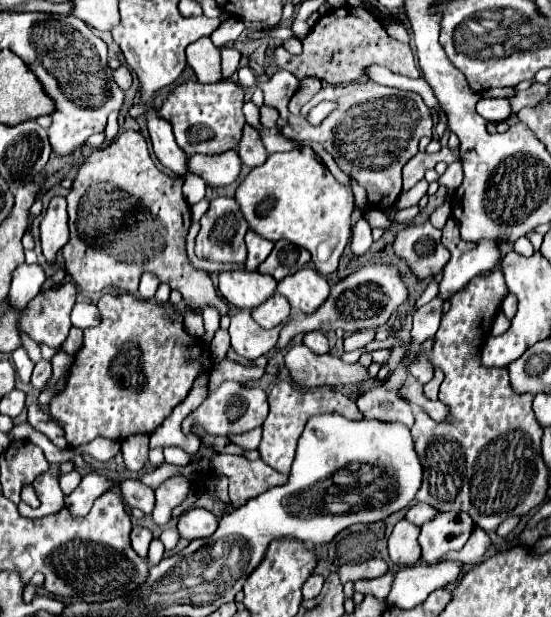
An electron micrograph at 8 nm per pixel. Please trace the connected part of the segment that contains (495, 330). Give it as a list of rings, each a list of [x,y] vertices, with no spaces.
[[[499,309],[497,311],[497,315],[495,315],[495,319],[493,319],[493,327],[491,327],[491,335],[493,337],[497,337],[497,335],[501,335],[501,333],[505,333],[507,329],[511,327],[511,321],[503,315],[503,311]]]

